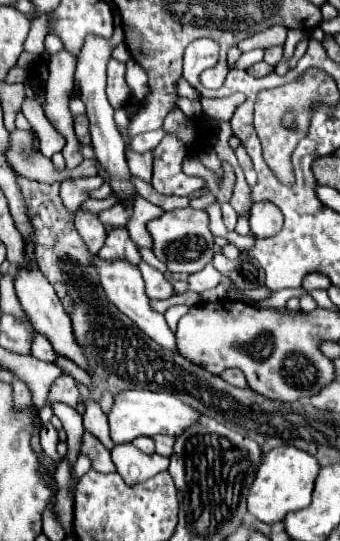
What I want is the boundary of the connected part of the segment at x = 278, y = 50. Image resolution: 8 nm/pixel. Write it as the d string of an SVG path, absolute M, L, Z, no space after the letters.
M274 45L274 47L268 47L266 49L266 55L264 55L264 61L270 63L270 65L276 65L284 55L284 45Z

